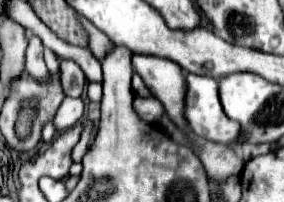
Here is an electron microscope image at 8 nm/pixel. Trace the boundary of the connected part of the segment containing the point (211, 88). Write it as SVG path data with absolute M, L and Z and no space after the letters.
M186 74L184 120L188 128L210 142L228 144L238 136L238 124L230 120L218 98L218 82L208 76Z

